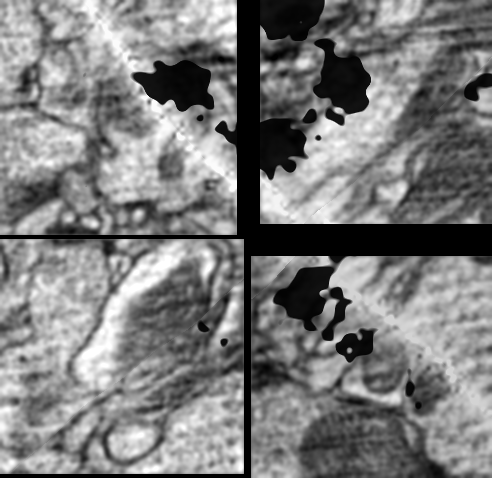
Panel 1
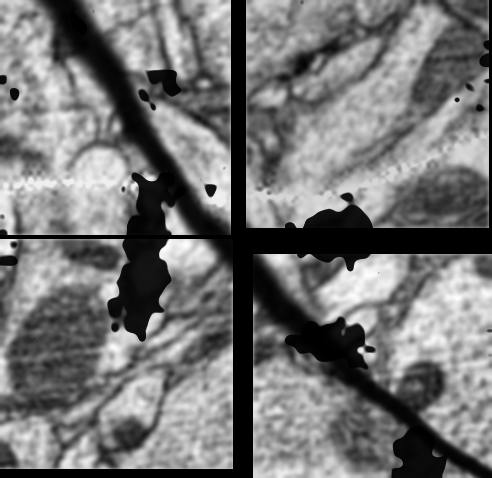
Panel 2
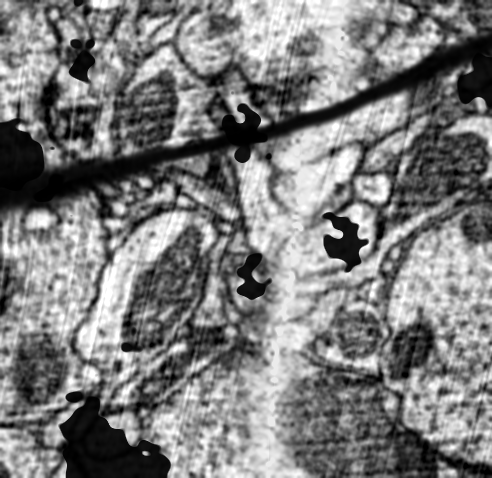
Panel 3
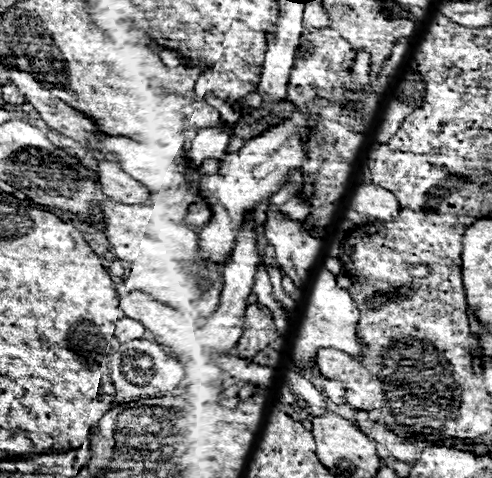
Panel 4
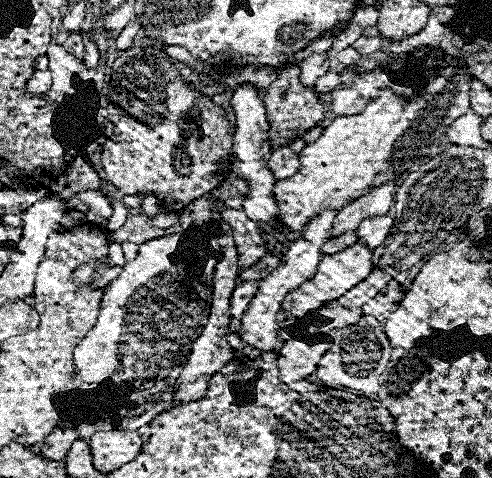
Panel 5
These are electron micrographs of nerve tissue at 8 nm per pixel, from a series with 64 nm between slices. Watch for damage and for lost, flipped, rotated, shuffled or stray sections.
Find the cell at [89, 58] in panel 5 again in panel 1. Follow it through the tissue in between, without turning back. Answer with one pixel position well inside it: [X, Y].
[78, 55]

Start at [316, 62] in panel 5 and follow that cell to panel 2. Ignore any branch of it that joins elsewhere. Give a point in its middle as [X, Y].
[276, 95]

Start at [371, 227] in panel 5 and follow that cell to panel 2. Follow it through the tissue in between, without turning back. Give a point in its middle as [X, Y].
[380, 198]

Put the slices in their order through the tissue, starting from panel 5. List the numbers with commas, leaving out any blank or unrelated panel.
5, 1, 3, 4, 2

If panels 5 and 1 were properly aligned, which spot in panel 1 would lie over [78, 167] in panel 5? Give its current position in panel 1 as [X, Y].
[66, 179]

